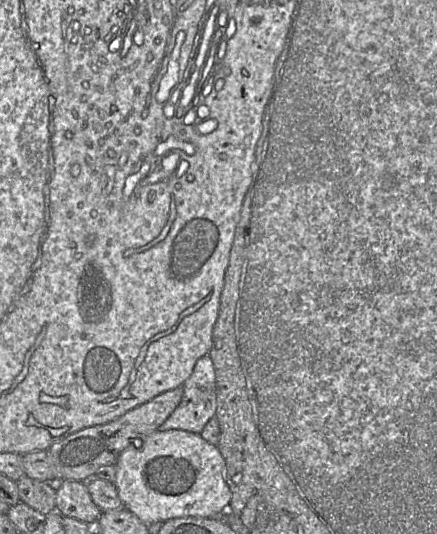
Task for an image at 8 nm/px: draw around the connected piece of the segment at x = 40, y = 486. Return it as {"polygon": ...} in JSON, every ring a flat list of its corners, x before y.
{"polygon":[[27,475,16,481,21,502,44,515,56,510,56,484,33,479]]}

